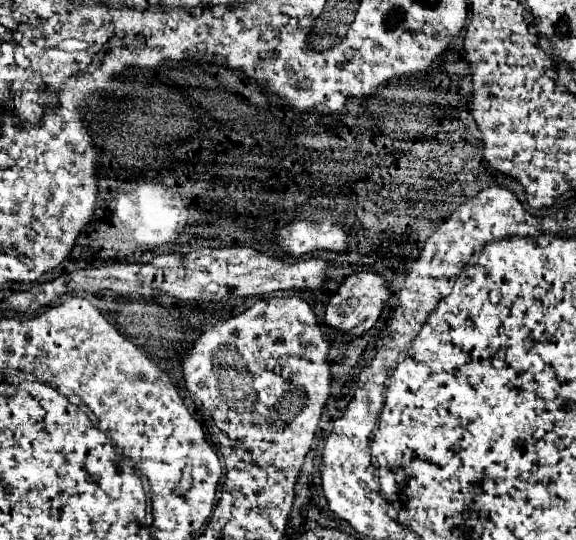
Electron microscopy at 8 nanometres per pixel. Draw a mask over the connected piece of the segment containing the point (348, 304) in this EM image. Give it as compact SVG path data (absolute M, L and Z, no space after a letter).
M366 271L366 273L354 273L350 277L344 279L344 283L340 285L340 289L332 295L328 307L326 307L326 325L340 329L344 333L348 333L348 339L354 339L356 335L362 335L364 331L368 331L380 317L382 309L384 309L384 301L390 297L390 289L388 289L388 281L384 279L384 275L376 273L376 271Z

